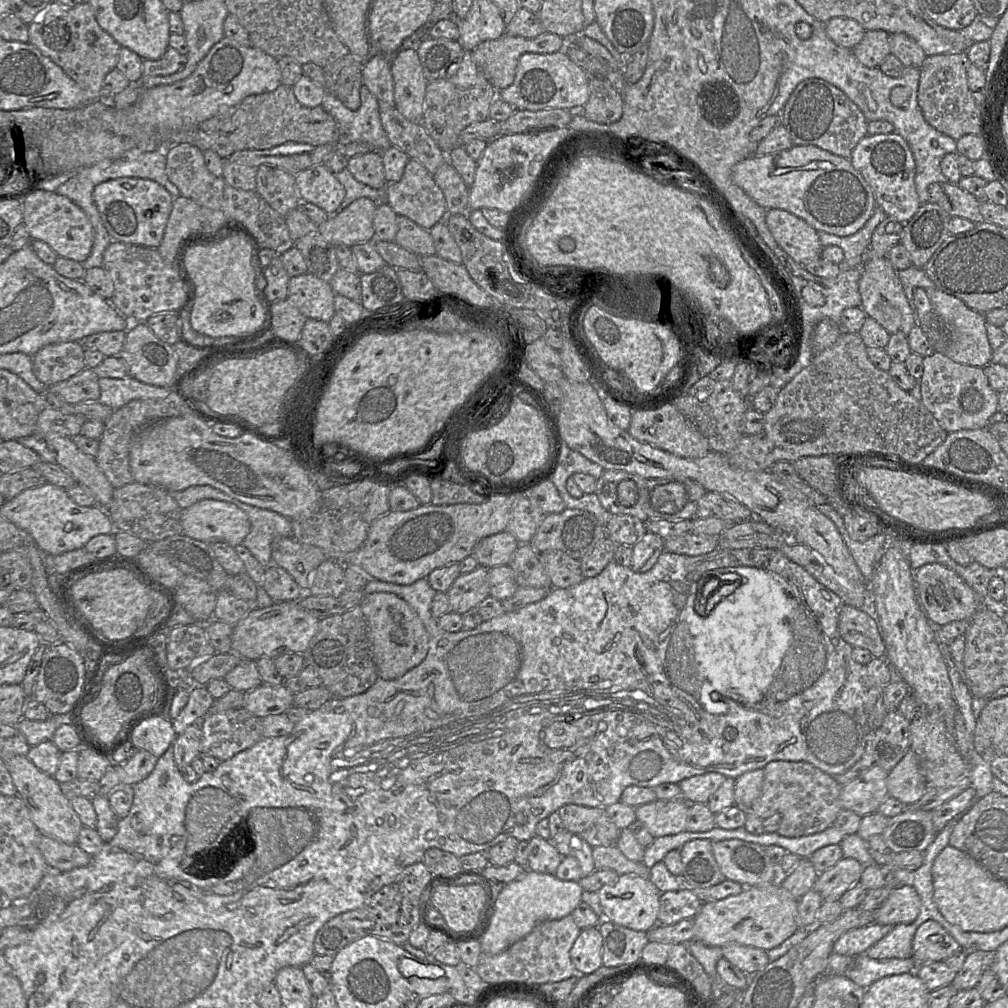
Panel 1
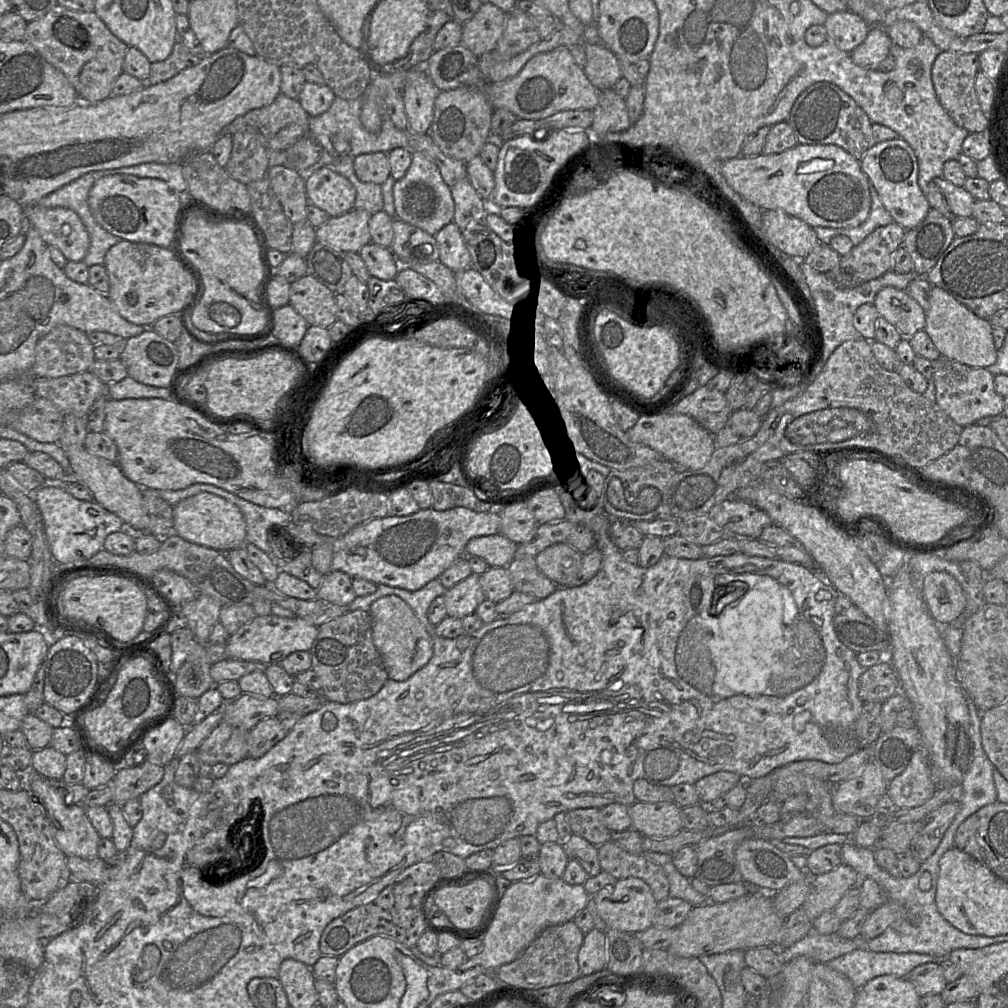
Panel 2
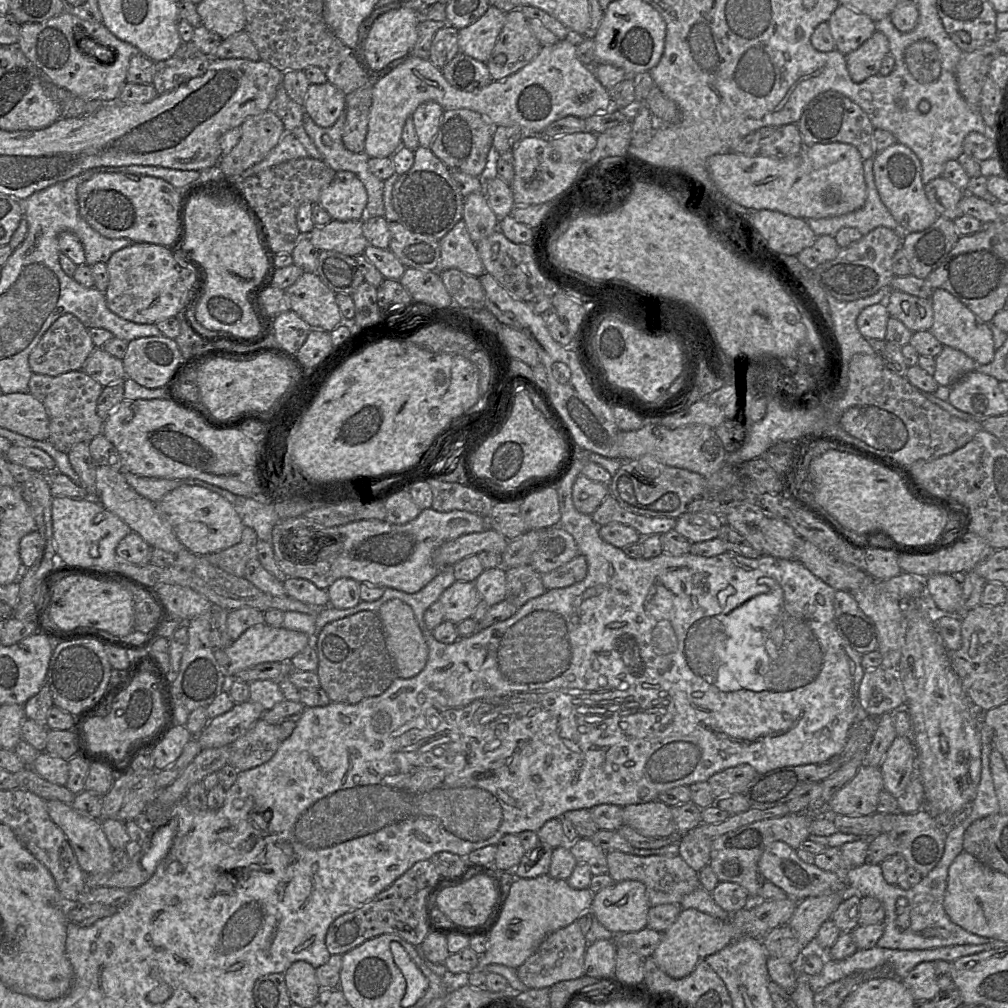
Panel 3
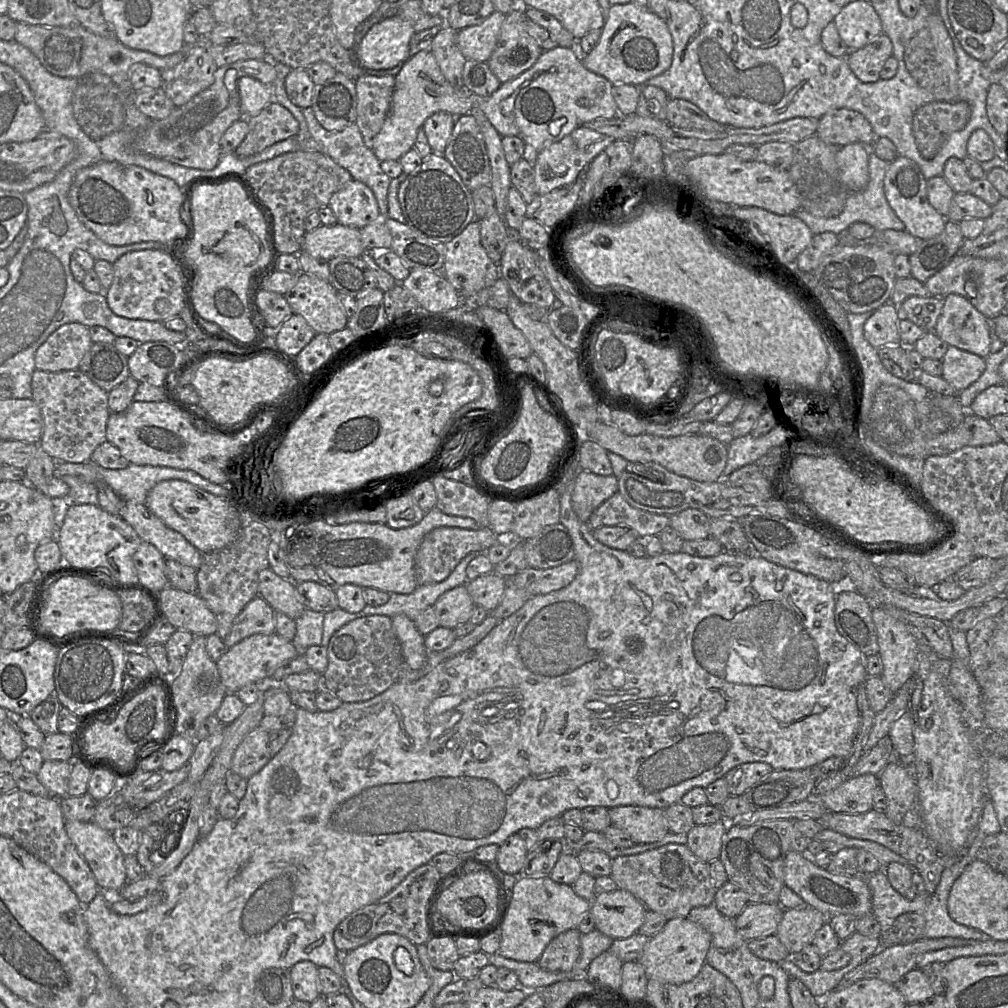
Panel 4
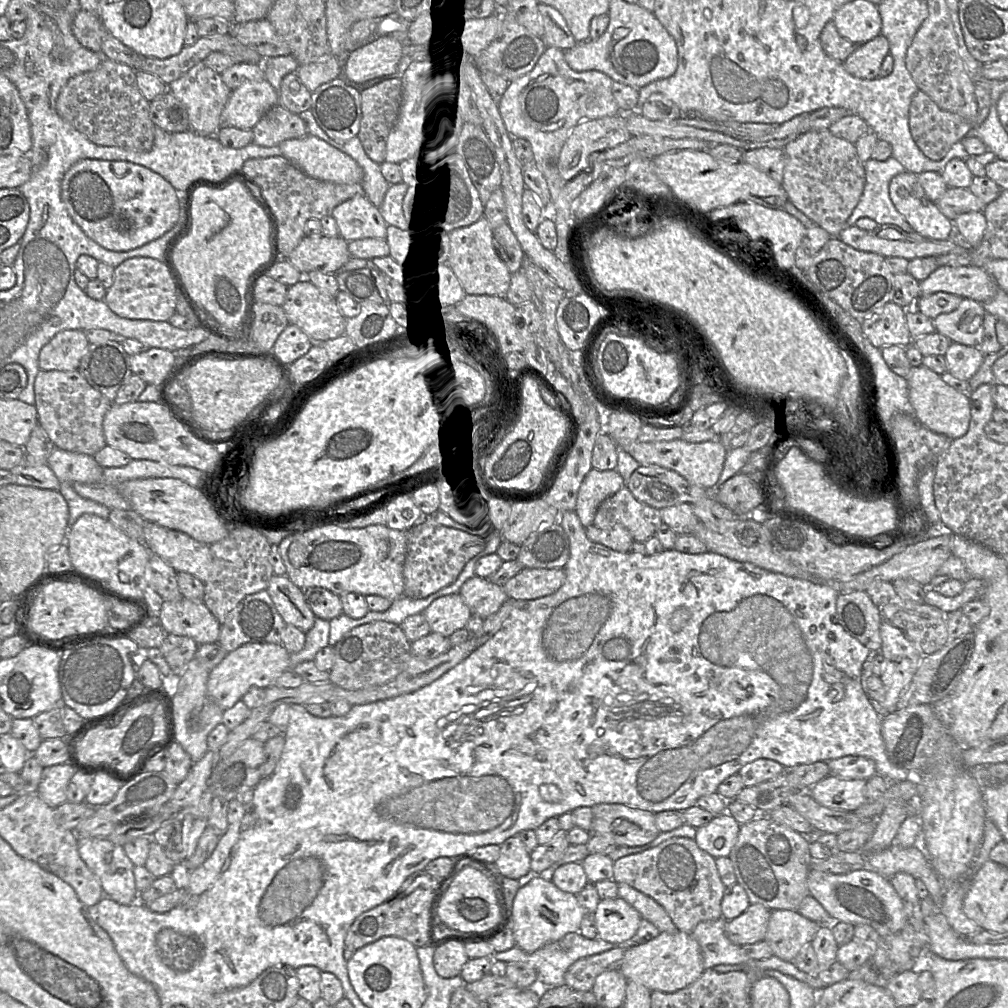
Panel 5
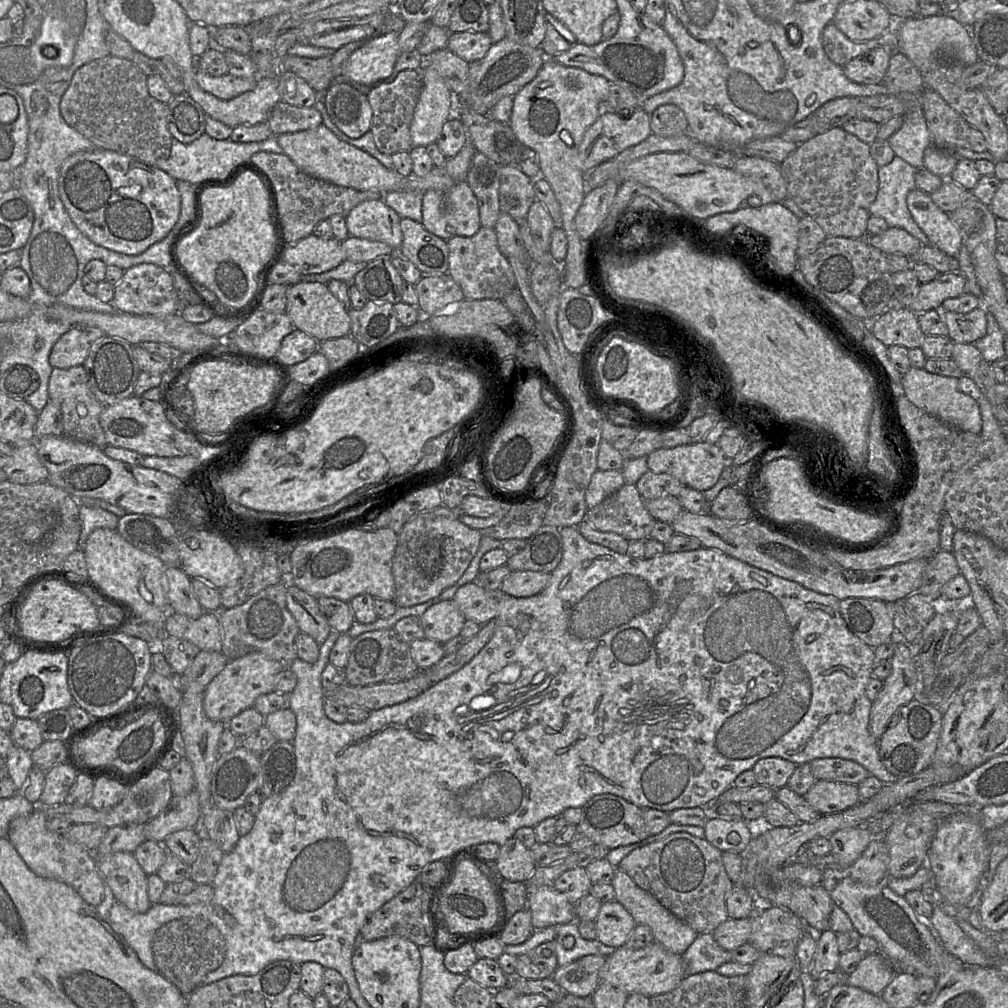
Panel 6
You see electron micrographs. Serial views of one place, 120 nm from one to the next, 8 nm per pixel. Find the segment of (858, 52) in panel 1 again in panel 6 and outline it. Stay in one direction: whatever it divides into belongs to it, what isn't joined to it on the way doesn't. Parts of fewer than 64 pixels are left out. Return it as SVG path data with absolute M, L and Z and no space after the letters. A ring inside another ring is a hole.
M883 47L874 48L845 64L844 73L858 84L880 84L887 72L891 54Z

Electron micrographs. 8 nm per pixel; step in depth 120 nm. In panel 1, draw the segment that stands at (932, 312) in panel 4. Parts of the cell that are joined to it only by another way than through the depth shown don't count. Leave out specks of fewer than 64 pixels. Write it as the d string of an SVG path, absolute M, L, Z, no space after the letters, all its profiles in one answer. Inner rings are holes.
M870 257L861 266L859 280L861 308L867 317L877 321L890 335L902 333L908 335L918 325L917 314L909 305L903 286L896 270L887 257Z

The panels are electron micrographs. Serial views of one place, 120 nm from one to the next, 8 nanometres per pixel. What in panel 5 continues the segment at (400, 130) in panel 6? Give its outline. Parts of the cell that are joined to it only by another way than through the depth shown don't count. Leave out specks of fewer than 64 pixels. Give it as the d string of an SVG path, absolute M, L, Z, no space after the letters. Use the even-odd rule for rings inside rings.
M395 73L380 76L378 84L363 88L359 83L349 81L361 93L362 119L358 137L361 139L366 154L374 162L382 164L385 161L387 138L392 131L401 108L404 92L404 74Z

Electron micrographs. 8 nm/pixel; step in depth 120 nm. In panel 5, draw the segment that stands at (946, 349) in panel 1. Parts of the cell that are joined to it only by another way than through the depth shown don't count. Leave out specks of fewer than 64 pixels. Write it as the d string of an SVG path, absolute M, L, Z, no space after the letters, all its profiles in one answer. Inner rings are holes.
M963 298L952 312L933 319L935 331L951 342L966 346L977 346L984 335L986 311L981 303Z

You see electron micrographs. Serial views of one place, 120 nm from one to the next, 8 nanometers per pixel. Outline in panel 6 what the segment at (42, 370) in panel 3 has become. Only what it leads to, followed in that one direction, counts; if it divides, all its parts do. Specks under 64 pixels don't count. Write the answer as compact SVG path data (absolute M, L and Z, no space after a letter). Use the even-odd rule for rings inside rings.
M71 327L53 345L49 355L49 363L53 368L61 369L83 365L90 344L80 327Z

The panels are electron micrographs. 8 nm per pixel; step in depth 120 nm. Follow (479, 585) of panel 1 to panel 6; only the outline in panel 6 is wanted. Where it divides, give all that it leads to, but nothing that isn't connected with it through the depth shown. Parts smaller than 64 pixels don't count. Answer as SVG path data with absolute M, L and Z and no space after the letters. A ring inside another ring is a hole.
M451 599L430 606L420 616L420 621L425 638L444 644L460 635L466 618Z

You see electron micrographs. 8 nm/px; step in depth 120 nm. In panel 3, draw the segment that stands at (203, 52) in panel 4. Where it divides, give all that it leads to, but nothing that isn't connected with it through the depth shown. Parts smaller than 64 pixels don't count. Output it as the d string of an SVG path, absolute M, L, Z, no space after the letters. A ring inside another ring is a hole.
M182 42L174 55L155 63L153 87L158 94L173 91L192 78L204 75L212 56L203 54L192 42Z

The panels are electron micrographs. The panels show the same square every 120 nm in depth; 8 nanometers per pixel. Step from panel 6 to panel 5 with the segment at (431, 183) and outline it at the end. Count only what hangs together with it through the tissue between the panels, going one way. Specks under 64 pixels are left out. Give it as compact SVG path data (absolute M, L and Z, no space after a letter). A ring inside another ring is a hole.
M317 136L292 138L279 144L282 155L307 175L330 182L361 183L363 170L348 154Z

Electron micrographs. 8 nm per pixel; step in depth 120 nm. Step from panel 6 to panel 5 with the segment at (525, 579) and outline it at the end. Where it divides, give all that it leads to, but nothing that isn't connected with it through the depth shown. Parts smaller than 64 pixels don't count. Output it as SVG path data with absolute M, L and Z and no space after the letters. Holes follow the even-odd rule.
M525 567L502 587L510 600L532 600L555 593L564 581L564 568Z

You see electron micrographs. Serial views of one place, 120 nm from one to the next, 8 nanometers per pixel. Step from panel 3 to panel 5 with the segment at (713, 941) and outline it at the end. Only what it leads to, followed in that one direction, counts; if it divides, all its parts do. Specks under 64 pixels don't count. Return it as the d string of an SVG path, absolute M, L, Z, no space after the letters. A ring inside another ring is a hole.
M679 930L676 931L675 933L660 932L657 937L642 944L628 944L628 945L616 945L616 946L627 946L624 957L622 959L622 963L619 968L619 970L623 973L625 978L627 980L632 980L639 984L644 985L650 991L657 990L657 991L662 991L662 992L667 992L667 993L675 992L679 989L685 988L686 986L690 985L692 982L697 980L704 970L701 948L698 942L691 936L691 933L686 933L686 932L679 931Z

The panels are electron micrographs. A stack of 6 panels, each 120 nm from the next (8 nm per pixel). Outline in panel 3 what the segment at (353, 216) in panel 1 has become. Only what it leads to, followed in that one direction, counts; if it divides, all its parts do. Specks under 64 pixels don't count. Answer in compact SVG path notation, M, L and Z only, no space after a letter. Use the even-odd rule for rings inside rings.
M332 219L324 226L315 226L308 238L319 251L335 251L350 257L363 254L369 245L363 234L363 221Z

